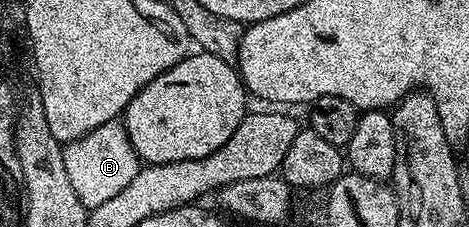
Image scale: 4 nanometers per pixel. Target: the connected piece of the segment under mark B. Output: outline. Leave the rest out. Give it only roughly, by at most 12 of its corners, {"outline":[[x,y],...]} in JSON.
{"outline":[[119,119],[64,144],[66,174],[89,210],[142,167]]}

